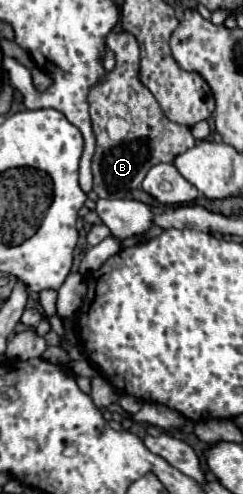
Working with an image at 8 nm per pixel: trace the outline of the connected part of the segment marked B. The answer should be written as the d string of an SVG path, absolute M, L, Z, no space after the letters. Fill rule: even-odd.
M108 33L106 45L116 53L116 67L104 75L104 79L94 85L88 93L90 117L96 135L96 153L92 157L92 175L94 175L94 191L102 199L122 199L130 189L138 189L144 181L146 173L158 163L172 163L178 153L196 145L188 127L172 123L162 113L158 101L142 85L138 77L140 65L140 49L134 35ZM110 117L122 117L130 123L130 133L122 141L112 141L106 133L106 123Z

